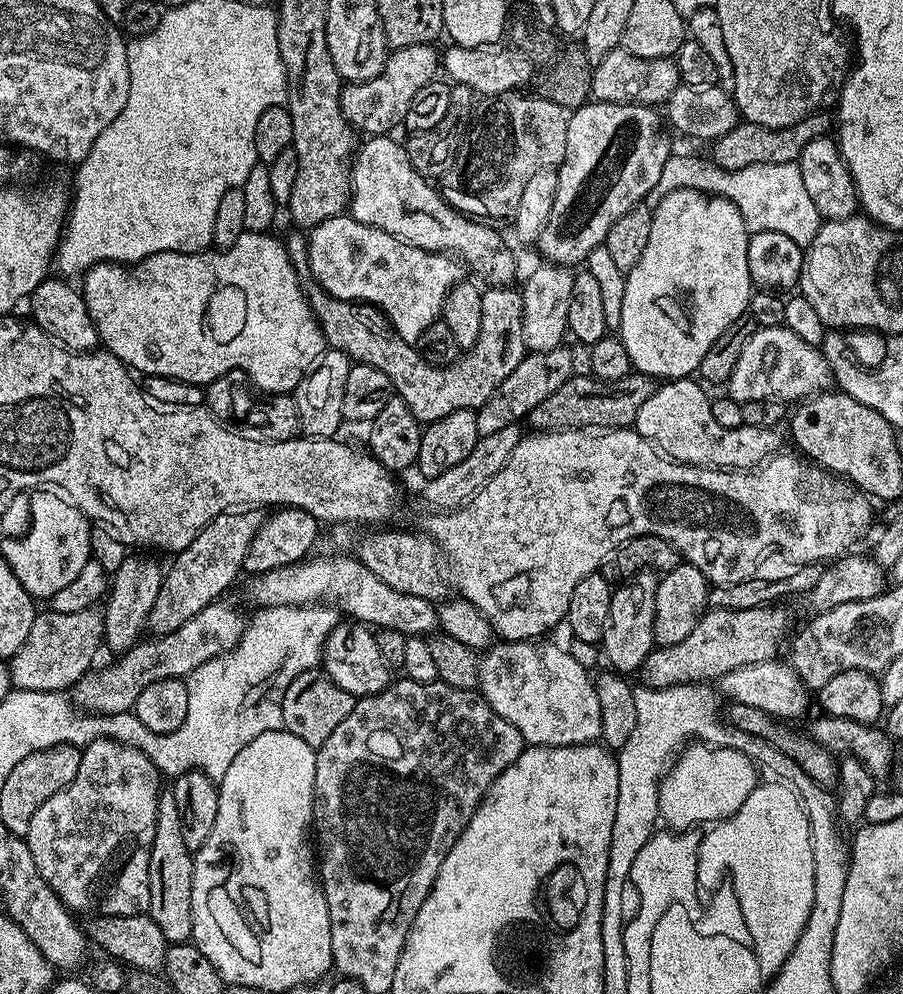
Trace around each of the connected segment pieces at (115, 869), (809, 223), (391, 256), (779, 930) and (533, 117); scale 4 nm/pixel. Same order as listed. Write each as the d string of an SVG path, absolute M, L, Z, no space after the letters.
M107 738L89 739L88 745L83 745L78 762L78 774L74 774L74 782L54 798L50 798L38 808L30 822L30 830L24 839L28 844L34 864L38 872L49 885L52 882L52 828L108 828L112 836L108 836L108 852L112 852L112 860L104 860L100 864L100 876L96 876L96 884L100 888L90 888L78 898L79 903L92 910L99 910L103 917L114 916L138 916L147 913L150 906L150 882L148 871L150 870L150 846L154 838L154 822L157 818L157 798L159 796L156 788L157 773L154 766L138 749L129 744L120 744L116 740Z
M796 162L790 164L755 164L746 166L740 172L729 172L726 176L716 176L715 195L723 197L734 205L744 220L749 233L773 232L786 234L801 246L811 244L818 234L822 219L802 182L802 174Z
M351 214L332 216L316 225L307 233L306 247L310 274L315 283L321 284L330 295L337 296L339 300L373 304L392 323L396 333L410 345L415 345L422 332L441 319L448 295L462 280L460 268L452 261L455 259L451 255L427 252L407 244L386 230L358 222Z
M760 788L760 792L756 792L748 804L744 804L744 812L740 812L736 820L720 824L720 828L708 836L704 844L704 856L708 856L708 852L720 852L720 856L728 856L732 872L736 872L736 888L740 888L740 904L744 904L744 916L748 916L752 936L756 936L754 948L760 948L764 967L774 974L779 972L804 932L804 927L810 923L812 907L816 901L816 862L804 808L796 808L796 800L792 800L784 788Z
M505 94L487 102L480 102L475 105L472 118L467 126L467 132L461 141L457 150L456 157L447 172L439 177L438 188L445 200L452 205L458 212L463 212L473 218L488 218L484 216L508 216L511 217L515 213L518 202L522 198L522 190L526 190L526 182L530 182L533 174L538 174L538 170L545 166L559 165L566 158L566 134L568 133L568 117L569 113L560 105L555 105L554 102L540 99L535 94L529 96L520 96L524 94Z

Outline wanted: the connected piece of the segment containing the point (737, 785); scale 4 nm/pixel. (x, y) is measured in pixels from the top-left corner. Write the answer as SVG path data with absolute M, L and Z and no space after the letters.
M715 746L696 747L700 748L692 749L686 756L681 755L679 759L675 761L668 775L664 778L664 781L668 783L668 788L664 788L664 812L668 812L668 820L676 820L676 824L688 824L688 820L704 820L704 816L721 816L721 813L732 813L732 809L736 809L736 805L740 804L740 801L747 795L748 788L750 788L758 778L757 765L746 754L742 754L733 748L718 748Z

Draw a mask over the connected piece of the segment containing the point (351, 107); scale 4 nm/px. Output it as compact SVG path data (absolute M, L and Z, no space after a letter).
M419 44L418 46L406 46L398 48L388 53L388 61L384 64L384 69L373 80L361 82L348 82L340 89L340 115L353 129L368 132L369 137L382 136L391 133L395 124L399 125L403 121L406 110L410 110L410 98L426 86L426 82L437 79L438 76L438 54L433 51L432 44Z

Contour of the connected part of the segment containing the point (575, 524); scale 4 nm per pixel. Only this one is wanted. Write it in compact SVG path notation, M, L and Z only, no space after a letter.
M631 427L627 428L567 428L564 431L556 432L538 432L537 434L525 435L518 442L518 446L514 446L514 450L510 454L510 458L506 462L506 466L502 466L502 470L498 470L498 474L494 474L494 478L490 478L490 482L486 482L486 486L482 486L482 490L478 490L478 494L474 494L474 498L468 501L463 508L453 511L444 520L444 544L442 540L442 548L445 553L448 552L452 555L454 563L460 567L460 590L459 595L465 600L468 600L474 607L484 615L489 623L492 624L493 629L497 633L500 632L505 641L508 642L532 642L535 641L535 636L540 636L543 632L548 632L556 623L563 621L568 615L568 607L570 606L570 597L574 594L574 586L578 586L578 582L582 582L582 578L586 578L590 573L597 571L596 560L599 560L602 564L605 563L615 553L616 549L620 545L626 543L628 540L632 540L636 536L657 536L662 538L666 542L670 542L675 546L681 554L681 557L687 563L693 564L698 570L702 570L704 577L708 579L709 585L715 586L718 584L733 584L734 582L746 582L747 580L781 580L786 578L790 574L794 574L796 568L801 568L807 564L818 564L821 562L832 562L837 558L845 555L868 531L872 528L872 503L869 497L865 493L861 492L858 488L854 487L851 483L845 482L843 479L837 478L835 475L829 474L825 469L809 462L807 459L796 456L775 456L775 454L769 455L767 458L760 461L759 464L746 468L743 470L725 470L722 468L710 468L707 466L697 466L695 464L682 464L679 460L670 460L667 456L656 451L649 440L642 438Z

